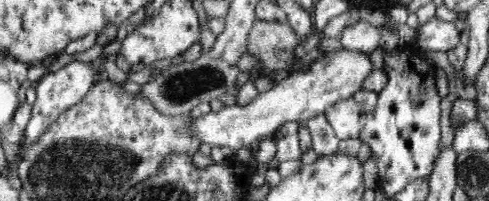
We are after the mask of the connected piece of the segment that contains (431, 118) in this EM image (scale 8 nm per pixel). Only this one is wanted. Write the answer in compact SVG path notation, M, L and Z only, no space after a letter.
M436 17L420 28L414 47L406 47L394 55L384 57L383 71L388 75L388 85L379 94L374 110L367 118L358 139L372 150L376 158L379 185L408 185L414 179L428 179L440 154L441 102L436 91L434 67L428 65L420 53L448 51L460 43L460 33L454 22Z

